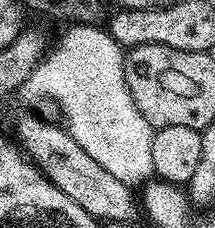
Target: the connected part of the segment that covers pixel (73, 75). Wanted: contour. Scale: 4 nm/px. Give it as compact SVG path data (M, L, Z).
M71 25L64 31L67 32L52 45L51 52L48 55L46 52L31 68L31 76L25 84L26 90L52 99L59 106L65 130L71 134L73 141L77 141L77 145L81 145L81 149L85 149L85 153L89 153L89 157L97 161L97 165L102 165L108 173L113 173L113 177L128 185L133 185L141 179L148 180L153 173L155 131L151 123L145 121L141 109L137 109L127 88L123 68L124 48L99 25Z

